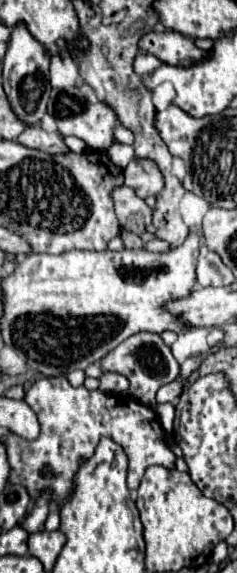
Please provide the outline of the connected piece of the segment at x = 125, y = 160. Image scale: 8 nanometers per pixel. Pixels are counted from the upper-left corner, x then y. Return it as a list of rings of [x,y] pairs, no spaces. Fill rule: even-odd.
[[[112,144],[108,148],[108,156],[114,164],[122,164],[122,168],[126,168],[130,164],[130,160],[134,158],[134,148],[126,146],[126,144]]]

